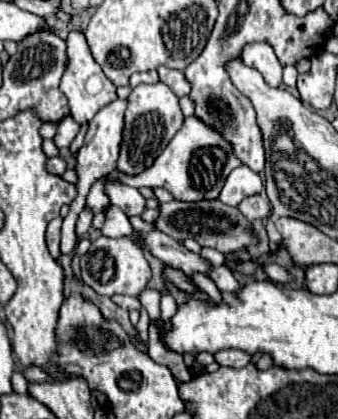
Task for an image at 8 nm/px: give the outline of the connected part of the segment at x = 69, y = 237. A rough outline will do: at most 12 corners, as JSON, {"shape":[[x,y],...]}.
{"shape":[[126,101],[104,105],[76,159],[76,197],[62,253],[78,243],[76,219],[90,187],[114,171]]}

